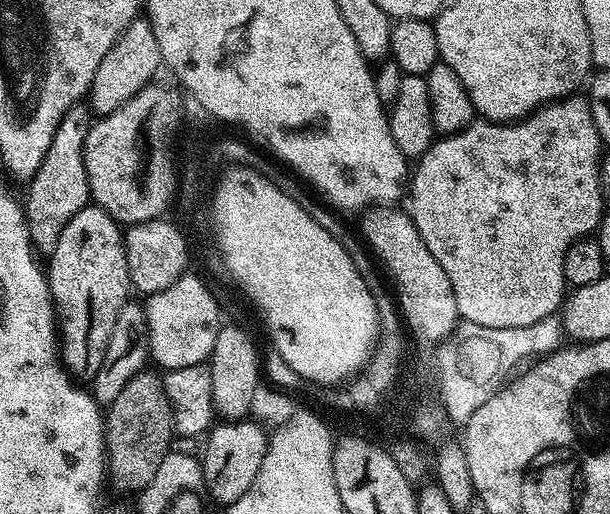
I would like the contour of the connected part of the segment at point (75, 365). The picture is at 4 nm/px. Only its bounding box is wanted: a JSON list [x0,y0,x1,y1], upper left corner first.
[48,206,132,380]

